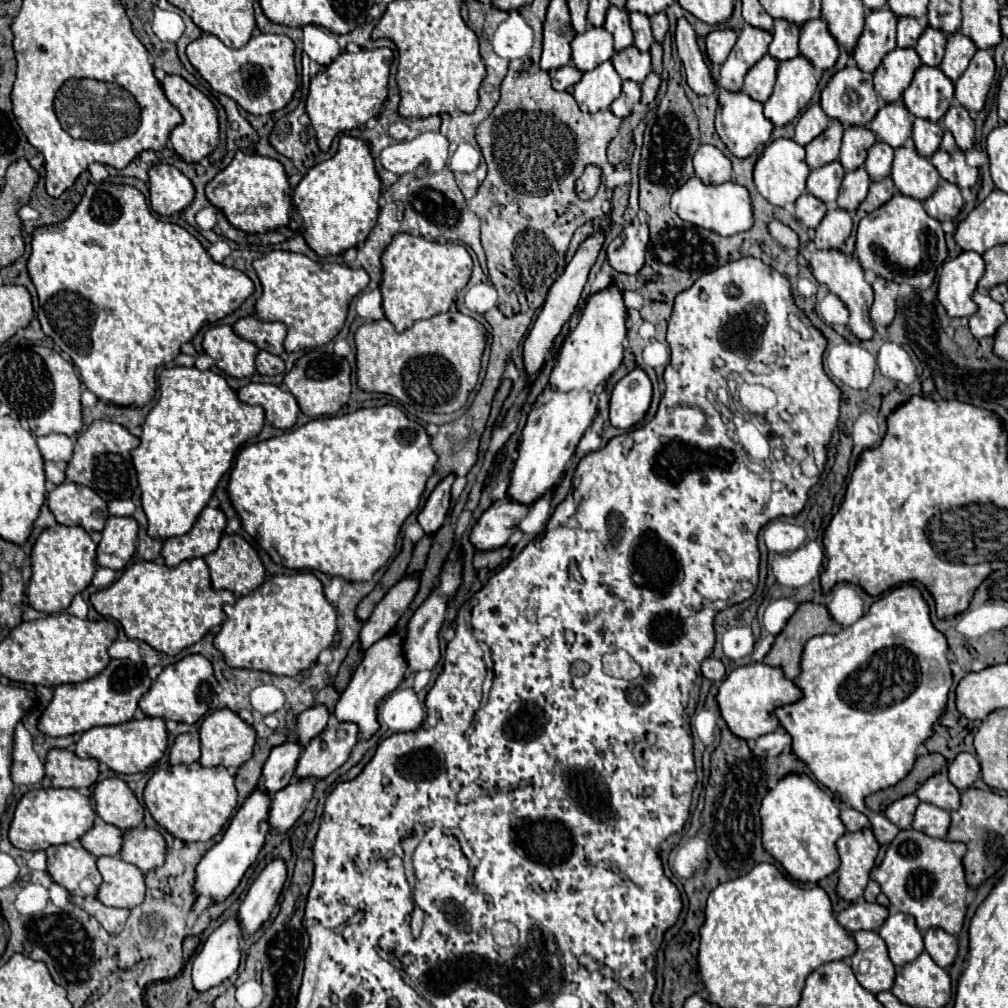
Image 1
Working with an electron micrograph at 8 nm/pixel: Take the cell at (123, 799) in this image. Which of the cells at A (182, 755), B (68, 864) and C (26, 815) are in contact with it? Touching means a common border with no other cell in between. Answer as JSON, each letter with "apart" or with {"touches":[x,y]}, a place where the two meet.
{"A":"apart","B":"apart","C":{"touches":[93,806]}}

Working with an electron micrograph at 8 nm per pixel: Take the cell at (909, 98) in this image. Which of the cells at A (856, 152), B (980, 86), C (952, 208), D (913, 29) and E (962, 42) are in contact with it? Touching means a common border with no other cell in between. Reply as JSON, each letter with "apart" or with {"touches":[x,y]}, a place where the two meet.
{"A":"apart","B":{"touches":[954,92]},"C":"apart","D":"apart","E":{"touches":[946,74]}}

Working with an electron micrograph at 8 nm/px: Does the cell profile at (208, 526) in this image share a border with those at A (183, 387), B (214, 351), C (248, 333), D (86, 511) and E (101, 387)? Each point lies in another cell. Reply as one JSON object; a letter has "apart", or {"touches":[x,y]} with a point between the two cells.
{"A":{"touches":[191,526]},"B":"apart","C":"apart","D":"apart","E":"apart"}

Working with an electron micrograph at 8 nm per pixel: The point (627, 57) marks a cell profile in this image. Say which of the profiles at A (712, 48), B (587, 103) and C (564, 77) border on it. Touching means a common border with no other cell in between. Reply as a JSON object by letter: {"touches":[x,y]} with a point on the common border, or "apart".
{"A":"apart","B":{"touches":[616,71]},"C":"apart"}

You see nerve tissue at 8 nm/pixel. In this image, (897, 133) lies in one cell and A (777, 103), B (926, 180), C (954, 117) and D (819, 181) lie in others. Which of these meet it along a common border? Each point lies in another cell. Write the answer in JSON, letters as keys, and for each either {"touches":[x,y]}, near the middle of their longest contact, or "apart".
{"A":"apart","B":{"touches":[903,144]},"C":"apart","D":"apart"}

